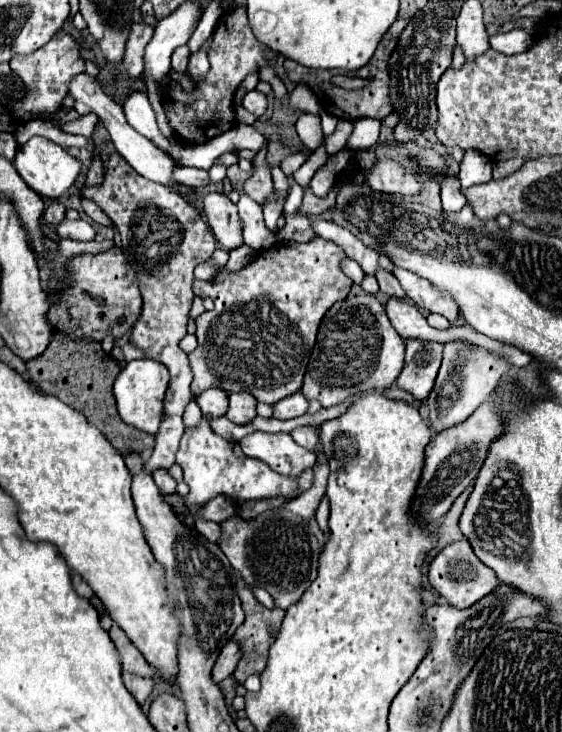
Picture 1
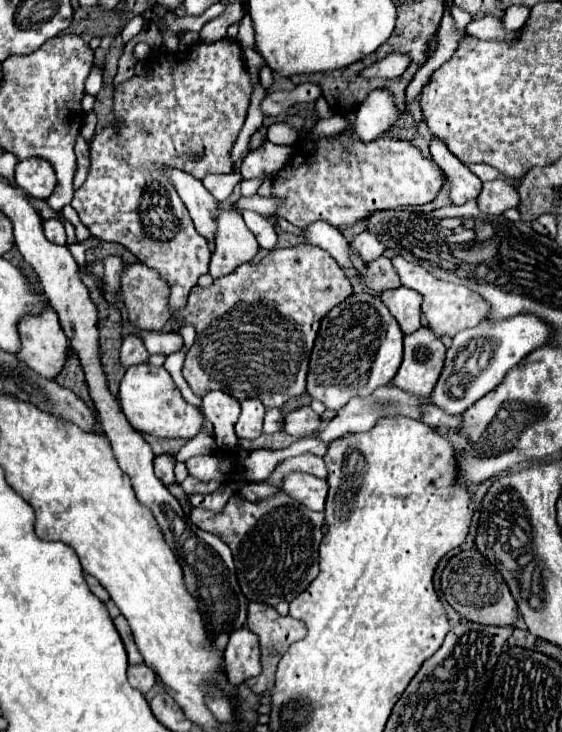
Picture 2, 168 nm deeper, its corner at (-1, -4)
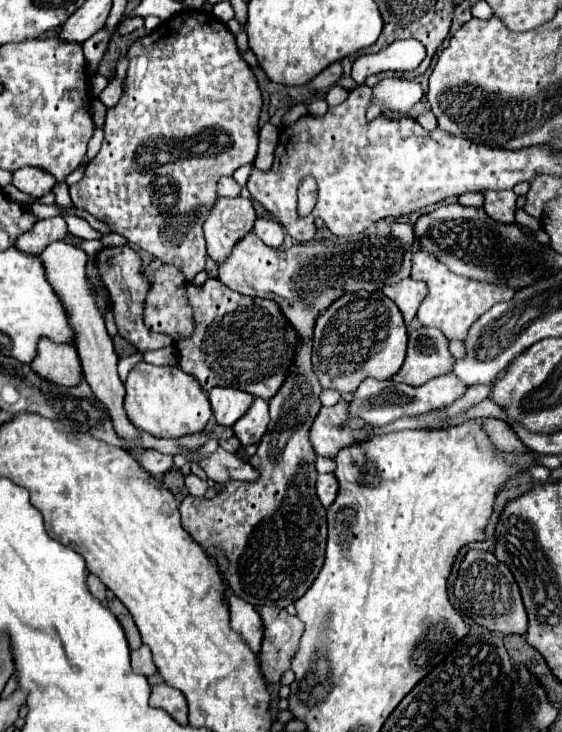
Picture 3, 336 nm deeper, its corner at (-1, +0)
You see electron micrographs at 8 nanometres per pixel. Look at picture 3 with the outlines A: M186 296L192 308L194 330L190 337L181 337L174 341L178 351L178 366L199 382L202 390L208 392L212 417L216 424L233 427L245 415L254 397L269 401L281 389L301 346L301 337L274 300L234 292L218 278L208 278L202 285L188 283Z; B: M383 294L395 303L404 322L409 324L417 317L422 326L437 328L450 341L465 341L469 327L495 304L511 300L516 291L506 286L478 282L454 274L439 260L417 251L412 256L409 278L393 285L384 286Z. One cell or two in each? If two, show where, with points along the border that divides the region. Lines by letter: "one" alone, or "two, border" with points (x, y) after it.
A: two, border (208, 393), (215, 386), (227, 386), (247, 391), (254, 396)
B: two, border (409, 277), (421, 280), (427, 288), (427, 293), (417, 308), (416, 316)

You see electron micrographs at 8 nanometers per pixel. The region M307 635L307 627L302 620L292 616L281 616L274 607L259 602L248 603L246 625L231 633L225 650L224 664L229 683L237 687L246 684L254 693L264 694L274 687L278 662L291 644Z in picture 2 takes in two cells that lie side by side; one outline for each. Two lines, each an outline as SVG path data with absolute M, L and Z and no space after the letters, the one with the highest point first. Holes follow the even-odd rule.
M259 602L248 603L248 615L246 625L259 637L261 650L262 672L259 676L249 678L244 682L254 693L264 694L269 688L274 687L278 662L291 644L298 642L307 635L307 627L302 620L292 616L281 616L274 607Z
M247 625L231 633L223 655L229 683L235 687L262 672L259 637Z

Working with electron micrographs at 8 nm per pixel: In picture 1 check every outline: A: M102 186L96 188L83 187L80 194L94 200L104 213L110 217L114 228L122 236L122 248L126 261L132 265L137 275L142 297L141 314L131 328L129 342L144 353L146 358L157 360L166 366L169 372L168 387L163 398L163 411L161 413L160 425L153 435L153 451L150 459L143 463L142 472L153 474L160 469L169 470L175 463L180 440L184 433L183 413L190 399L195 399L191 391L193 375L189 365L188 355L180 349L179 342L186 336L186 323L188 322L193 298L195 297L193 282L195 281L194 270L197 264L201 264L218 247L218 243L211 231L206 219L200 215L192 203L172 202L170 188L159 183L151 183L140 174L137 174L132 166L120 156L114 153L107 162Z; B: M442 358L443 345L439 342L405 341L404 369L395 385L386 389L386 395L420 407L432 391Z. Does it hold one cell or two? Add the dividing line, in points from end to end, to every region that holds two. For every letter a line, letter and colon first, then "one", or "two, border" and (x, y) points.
A: one
B: two, border (395, 385), (408, 393), (420, 402)

